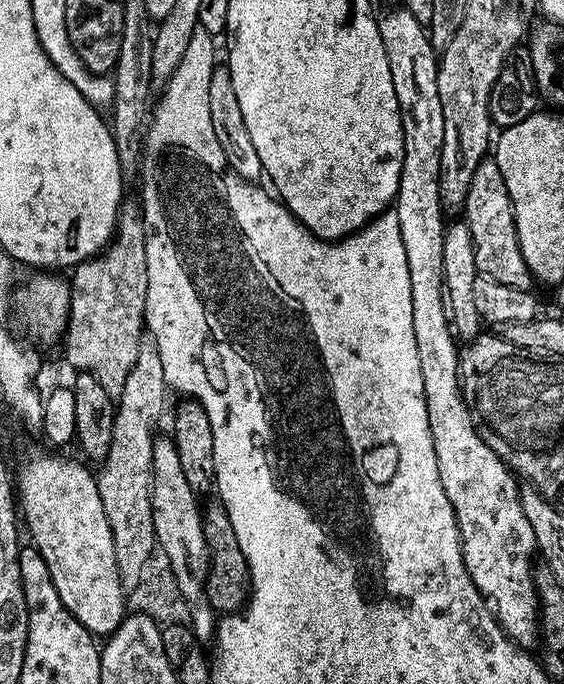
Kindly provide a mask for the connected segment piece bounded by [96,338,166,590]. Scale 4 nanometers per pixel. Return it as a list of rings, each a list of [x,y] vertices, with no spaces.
[[[151,338],[141,339],[138,358],[130,374],[126,374],[126,382],[115,405],[116,417],[110,448],[96,476],[98,494],[106,510],[106,522],[110,522],[110,534],[114,538],[114,558],[118,558],[120,584],[126,590],[136,587],[146,558],[157,546],[154,521],[151,518],[152,427],[164,412],[164,392],[166,385],[162,374],[162,358],[158,358],[158,346]]]

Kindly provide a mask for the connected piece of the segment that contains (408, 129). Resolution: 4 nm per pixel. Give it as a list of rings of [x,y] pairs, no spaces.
[[[396,6],[396,8],[390,9],[385,16],[381,15],[379,17],[379,22],[380,37],[384,43],[386,58],[390,62],[390,78],[394,82],[394,94],[398,98],[398,106],[400,107],[400,121],[404,127],[404,157],[402,158],[402,174],[400,175],[398,190],[396,191],[394,211],[398,214],[398,230],[402,230],[402,246],[406,250],[406,266],[410,270],[410,310],[414,314],[414,342],[418,342],[418,366],[422,366],[422,390],[424,391],[424,401],[426,402],[426,418],[428,419],[430,434],[432,435],[432,441],[434,442],[434,454],[438,458],[438,478],[442,482],[442,490],[446,490],[446,498],[450,498],[450,506],[456,515],[458,530],[460,531],[462,558],[464,559],[466,570],[474,582],[474,586],[482,595],[484,595],[485,601],[490,605],[496,619],[500,621],[500,626],[508,635],[509,640],[513,640],[515,644],[519,644],[520,647],[525,650],[532,650],[535,649],[535,644],[537,647],[538,637],[542,632],[542,624],[540,621],[542,609],[540,607],[540,597],[536,594],[534,563],[532,564],[532,555],[535,557],[538,552],[536,539],[534,538],[534,530],[530,530],[530,522],[526,518],[526,514],[522,514],[522,502],[520,501],[520,488],[518,487],[517,477],[513,475],[508,465],[498,458],[498,454],[494,454],[494,450],[490,450],[490,446],[486,446],[486,442],[482,437],[480,437],[480,430],[476,426],[472,410],[468,407],[467,400],[464,399],[464,394],[460,387],[461,349],[458,347],[458,340],[454,335],[454,329],[446,311],[445,282],[443,274],[443,238],[446,227],[446,213],[443,204],[440,202],[440,159],[442,158],[442,130],[444,127],[442,126],[442,102],[438,98],[438,78],[436,77],[438,52],[430,39],[429,33],[426,31],[425,25],[420,24],[418,18],[414,18],[414,14],[410,14],[410,10],[406,10],[402,6]]]

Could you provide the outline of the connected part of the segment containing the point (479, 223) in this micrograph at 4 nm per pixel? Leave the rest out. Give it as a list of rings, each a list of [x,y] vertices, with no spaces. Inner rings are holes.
[[[485,158],[478,166],[462,209],[462,216],[473,236],[474,258],[478,272],[506,286],[514,286],[523,292],[529,291],[533,287],[531,284],[534,284],[534,277],[518,246],[512,199],[506,190],[502,170],[498,170],[495,159]]]

